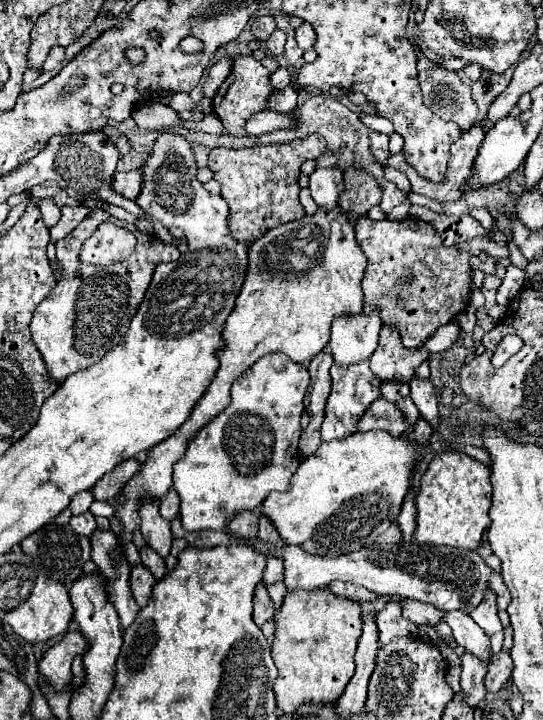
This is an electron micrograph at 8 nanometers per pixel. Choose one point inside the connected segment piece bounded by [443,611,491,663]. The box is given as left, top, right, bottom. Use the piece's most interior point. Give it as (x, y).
(467, 633)

